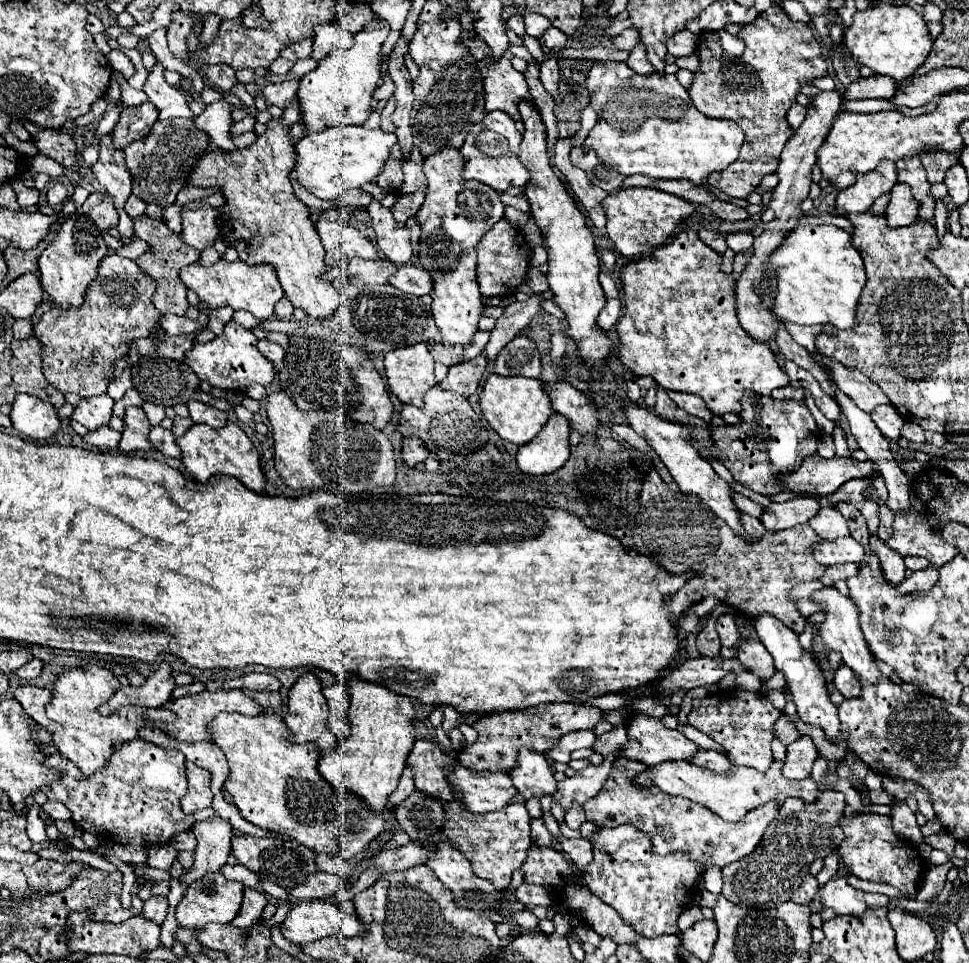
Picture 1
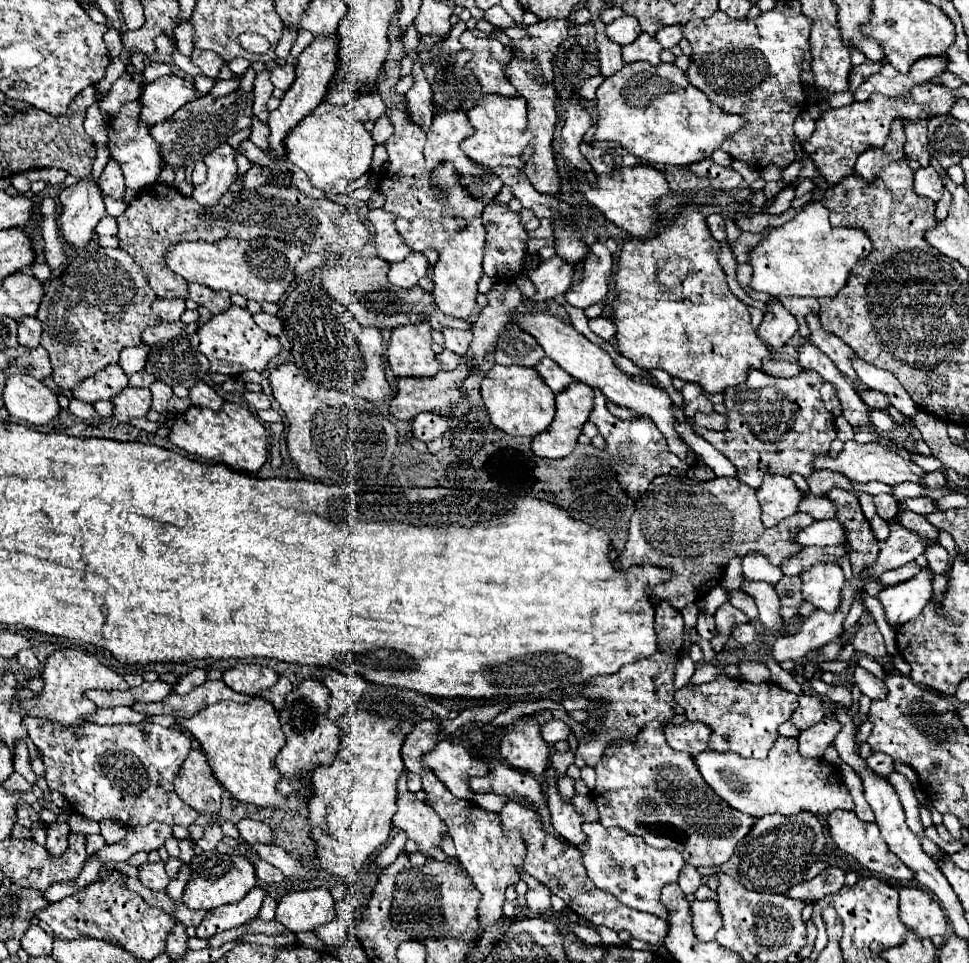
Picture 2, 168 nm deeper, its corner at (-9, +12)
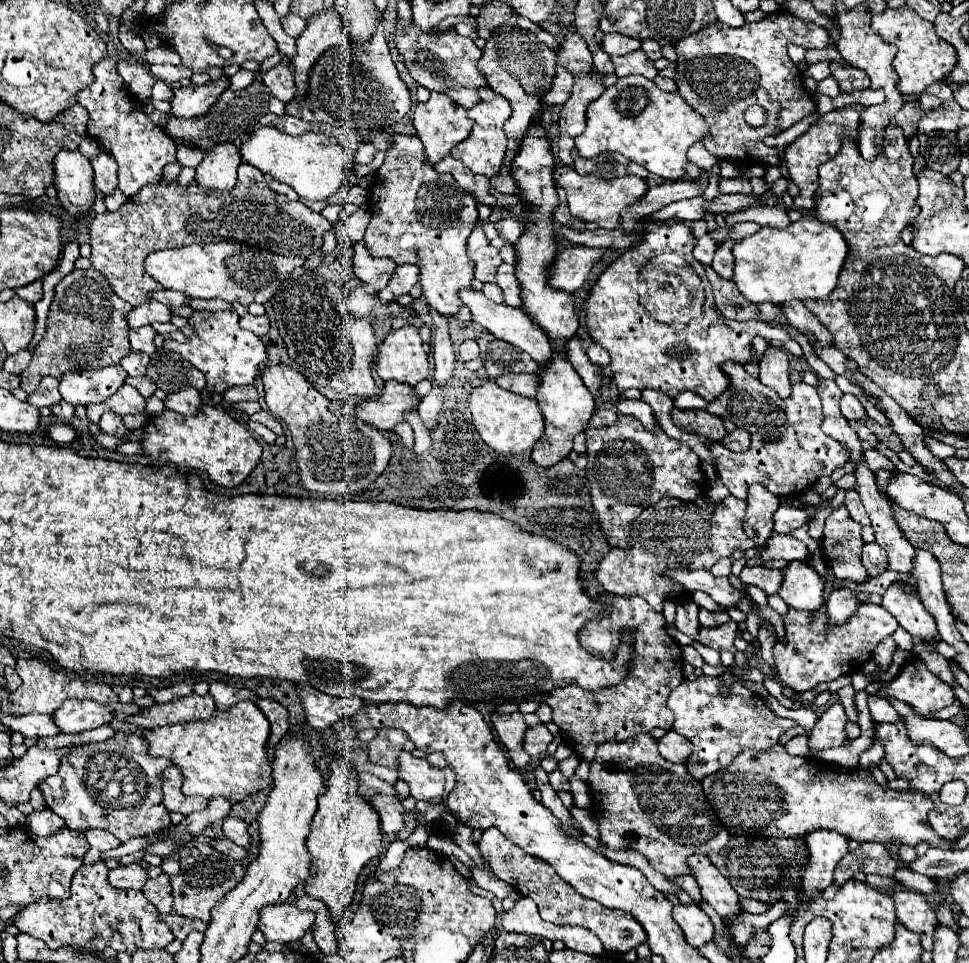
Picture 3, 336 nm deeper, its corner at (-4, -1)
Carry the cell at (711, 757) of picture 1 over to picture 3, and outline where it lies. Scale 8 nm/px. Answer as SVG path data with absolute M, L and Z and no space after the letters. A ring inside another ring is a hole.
M667 731L661 739L657 739L659 745L659 753L661 757L665 757L671 763L683 763L685 757L691 751L691 743L685 741L679 733L675 731Z

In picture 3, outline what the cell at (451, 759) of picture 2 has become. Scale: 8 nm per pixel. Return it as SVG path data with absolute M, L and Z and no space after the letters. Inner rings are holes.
M401 751L397 757L397 775L401 781L409 783L409 795L417 801L443 799L445 773L431 767L425 759L417 759L409 751Z

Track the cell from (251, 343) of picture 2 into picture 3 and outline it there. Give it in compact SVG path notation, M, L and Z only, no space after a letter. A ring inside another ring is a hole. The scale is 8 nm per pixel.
M193 311L189 317L189 325L195 329L193 337L187 337L183 343L167 339L163 343L163 349L175 351L191 361L191 365L207 377L209 393L223 395L229 387L253 385L259 365L265 363L267 353L263 341L257 335L239 327L239 317L235 311Z

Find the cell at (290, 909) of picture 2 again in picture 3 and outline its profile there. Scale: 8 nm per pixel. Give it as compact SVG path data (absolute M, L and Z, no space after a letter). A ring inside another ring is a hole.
M277 903L261 909L257 929L265 935L267 941L291 943L299 941L311 929L313 921L313 911L299 911L291 903Z

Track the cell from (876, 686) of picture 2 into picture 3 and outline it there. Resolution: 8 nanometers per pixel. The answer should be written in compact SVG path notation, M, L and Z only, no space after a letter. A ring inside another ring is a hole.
M875 695L869 697L869 711L871 711L871 717L875 723L899 721L897 711L891 707L891 703L887 699L881 699L881 697L875 697Z

